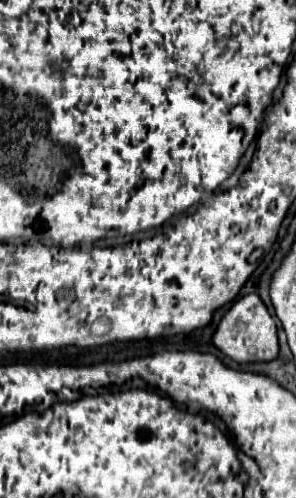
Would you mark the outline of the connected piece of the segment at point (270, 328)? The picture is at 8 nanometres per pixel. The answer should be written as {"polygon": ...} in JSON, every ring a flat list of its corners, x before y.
{"polygon":[[247,294,241,300,237,300,223,320,219,322,213,344,231,360,239,364,253,364,253,362,271,362,279,356,279,344,277,344,277,326,273,316,269,314,267,306,259,298,259,294]]}

